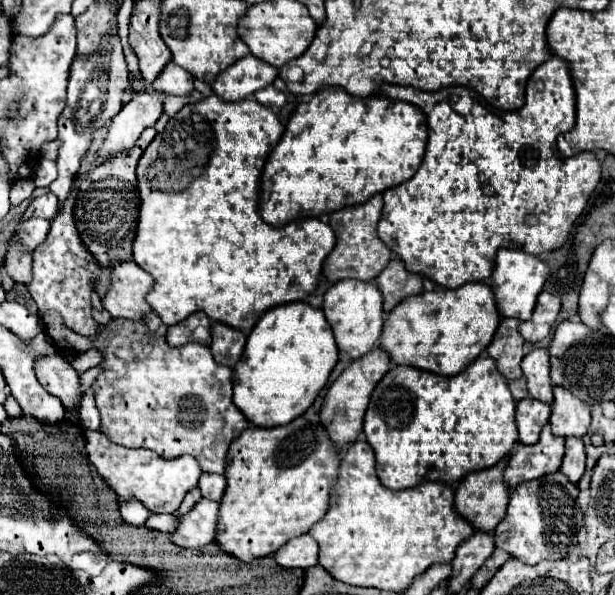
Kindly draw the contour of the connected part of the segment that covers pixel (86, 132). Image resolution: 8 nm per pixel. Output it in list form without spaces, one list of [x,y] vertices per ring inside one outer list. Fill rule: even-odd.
[[[113,35],[103,37],[99,55],[93,55],[87,61],[75,57],[69,75],[69,87],[67,87],[67,107],[59,117],[59,137],[57,137],[61,141],[57,163],[63,163],[63,167],[67,163],[67,195],[71,191],[75,175],[79,173],[83,155],[93,143],[93,133],[105,127],[121,111],[123,107],[121,97],[123,91],[127,89],[127,81],[129,81],[129,71],[121,51],[121,41],[113,39]]]

